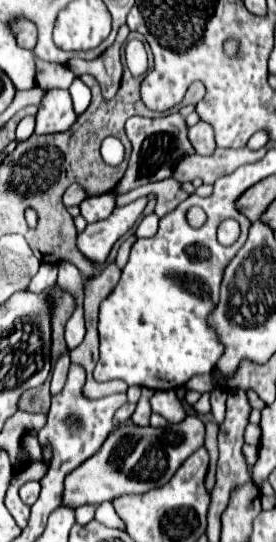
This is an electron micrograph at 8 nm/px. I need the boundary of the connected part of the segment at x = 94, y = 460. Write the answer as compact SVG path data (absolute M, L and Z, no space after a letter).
M197 414L187 416L179 424L167 424L165 428L139 428L135 424L123 424L113 430L103 448L75 468L65 482L77 484L77 490L87 490L87 504L101 504L123 494L143 494L167 484L177 466L203 446L203 436L205 424Z

